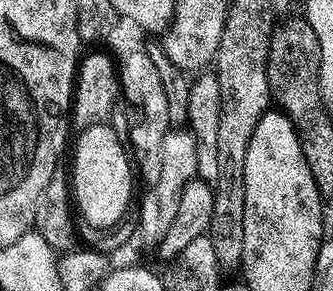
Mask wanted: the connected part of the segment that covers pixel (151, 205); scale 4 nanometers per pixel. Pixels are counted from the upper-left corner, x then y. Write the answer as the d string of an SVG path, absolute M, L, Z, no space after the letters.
M172 129L162 139L162 171L158 183L147 186L143 191L144 198L139 198L138 208L140 218L137 221L137 229L134 235L122 247L110 254L110 261L115 268L125 269L131 265L139 265L145 259L144 252L147 249L155 250L160 240L170 231L170 223L174 223L174 215L178 215L178 199L182 199L182 187L190 183L196 177L198 167L198 153L196 151L196 138L184 129Z

